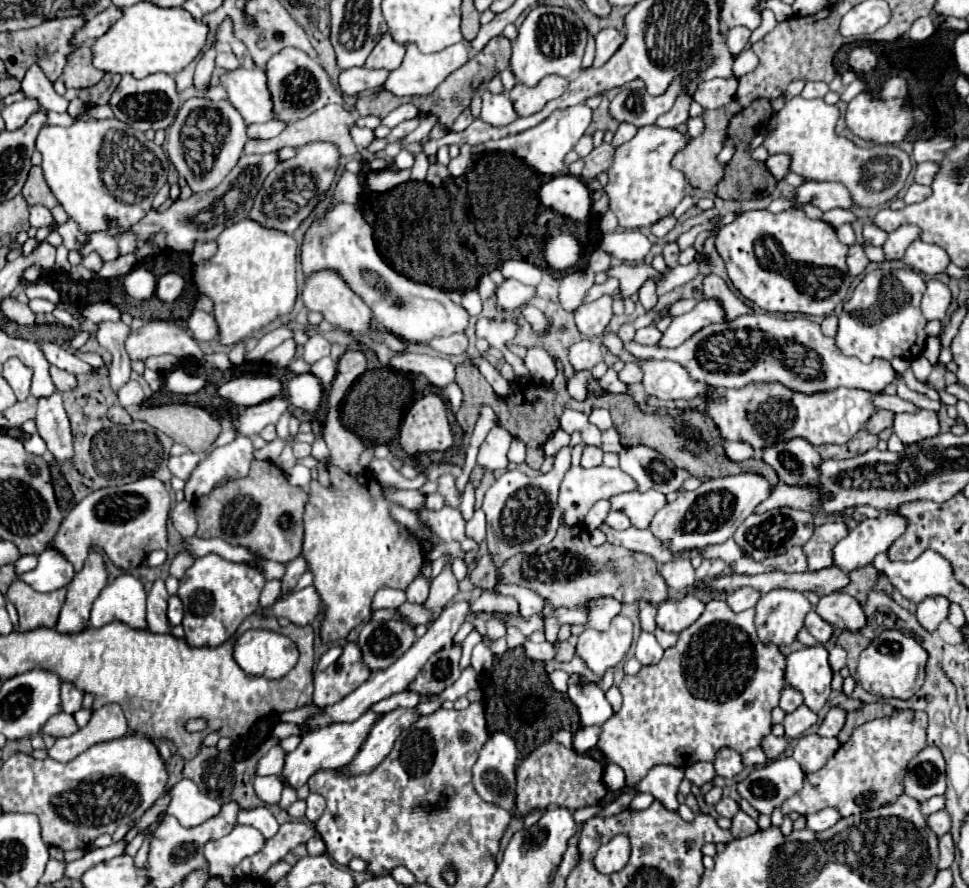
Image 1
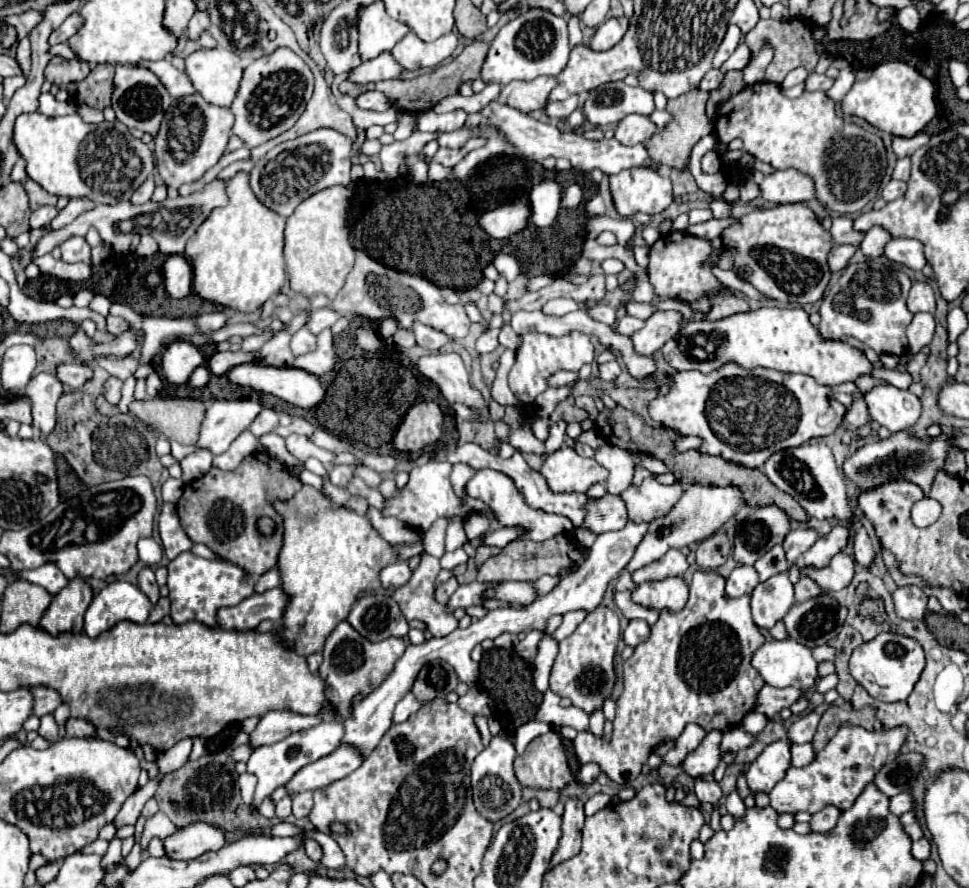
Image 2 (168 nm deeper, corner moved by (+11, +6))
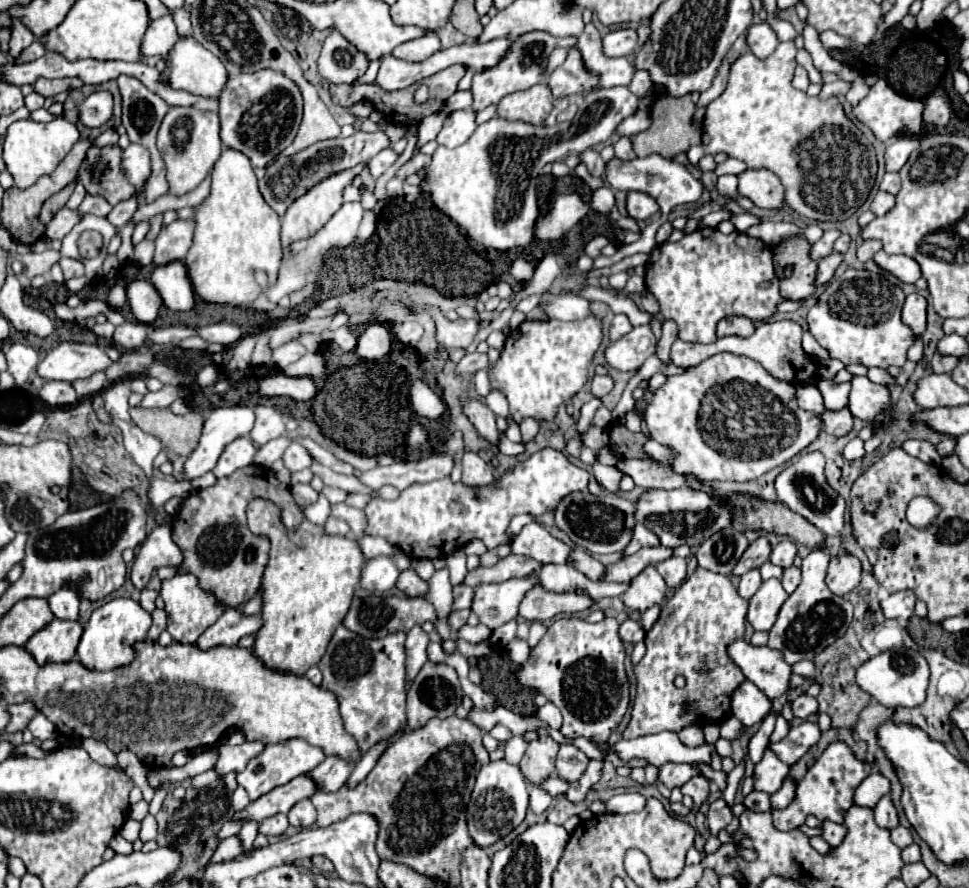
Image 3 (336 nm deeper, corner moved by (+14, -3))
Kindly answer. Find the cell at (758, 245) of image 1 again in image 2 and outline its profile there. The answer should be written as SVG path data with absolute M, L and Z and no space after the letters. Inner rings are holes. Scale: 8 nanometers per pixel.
M781 204L771 210L751 212L747 216L739 218L739 224L727 226L721 234L721 240L723 240L723 246L737 250L737 254L735 254L737 266L741 266L741 264L751 266L751 274L741 274L741 278L749 280L757 290L761 290L763 294L767 294L773 300L795 302L795 304L817 302L829 284L831 272L827 266L827 254L833 244L829 240L829 232L819 224L817 216L803 204Z

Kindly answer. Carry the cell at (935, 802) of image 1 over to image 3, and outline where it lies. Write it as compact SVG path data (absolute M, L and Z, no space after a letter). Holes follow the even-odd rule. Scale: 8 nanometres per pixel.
M884 795L878 801L878 805L874 807L874 817L876 817L876 823L884 829L894 829L898 825L898 813L896 813L896 807L888 795Z

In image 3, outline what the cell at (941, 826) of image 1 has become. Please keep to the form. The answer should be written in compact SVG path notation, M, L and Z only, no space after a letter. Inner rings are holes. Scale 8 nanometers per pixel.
M898 825L898 827L894 827L890 833L892 833L892 841L894 841L898 847L904 849L904 847L912 845L912 833L910 833L910 829Z

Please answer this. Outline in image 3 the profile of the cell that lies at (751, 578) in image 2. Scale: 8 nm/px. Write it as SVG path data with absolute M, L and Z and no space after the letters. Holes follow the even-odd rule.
M756 569L748 571L746 575L740 577L740 583L738 583L738 595L744 597L744 599L750 599L762 585L762 579L760 579L760 573Z

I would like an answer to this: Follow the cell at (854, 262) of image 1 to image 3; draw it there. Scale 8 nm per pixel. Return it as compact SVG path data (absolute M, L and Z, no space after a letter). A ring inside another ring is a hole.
M832 253L828 257L824 257L822 261L818 261L818 273L816 273L816 283L818 285L824 285L832 279L834 271L838 269L838 265L842 263L842 253Z

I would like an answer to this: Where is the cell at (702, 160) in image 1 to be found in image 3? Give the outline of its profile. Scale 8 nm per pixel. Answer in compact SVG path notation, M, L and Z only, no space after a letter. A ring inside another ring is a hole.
M660 95L654 105L652 105L652 127L648 131L642 131L638 135L632 137L634 143L634 151L638 157L646 157L650 153L658 153L666 159L672 159L678 153L688 151L692 145L700 145L700 135L702 135L702 123L692 123L692 117L696 113L696 105L692 103L692 99L688 95L684 97L668 97L668 95Z

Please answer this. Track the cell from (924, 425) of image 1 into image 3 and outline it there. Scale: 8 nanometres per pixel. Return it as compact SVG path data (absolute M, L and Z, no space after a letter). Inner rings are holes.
M854 377L852 389L850 389L850 411L854 417L866 421L870 427L874 427L874 421L878 421L878 413L886 413L886 423L882 423L882 431L888 429L890 423L894 423L894 405L890 399L890 389L884 385L870 383L868 377Z

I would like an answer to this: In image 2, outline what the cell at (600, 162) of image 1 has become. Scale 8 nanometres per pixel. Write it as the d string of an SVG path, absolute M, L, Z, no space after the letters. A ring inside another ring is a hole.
M491 102L489 106L485 106L481 110L481 114L491 122L495 124L507 138L509 142L527 158L533 158L533 160L545 160L547 156L553 156L553 158L567 158L575 170L581 170L581 172L591 172L593 168L599 168L601 172L605 174L617 174L621 170L629 170L629 168L635 168L635 166L645 166L645 168L653 168L653 170L659 170L659 166L649 158L649 154L645 152L644 143L637 144L637 146L625 146L625 144L619 144L615 138L611 140L601 140L601 142L595 142L595 140L587 140L583 138L583 134L577 134L577 132L569 132L569 134L561 134L555 126L547 124L547 122L539 122L535 118L531 118L529 114L523 114L515 108L509 108L509 106L503 106L499 102Z

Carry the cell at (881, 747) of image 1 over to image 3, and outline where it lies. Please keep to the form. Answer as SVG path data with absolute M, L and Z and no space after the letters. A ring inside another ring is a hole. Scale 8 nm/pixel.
M830 743L826 751L820 755L820 759L808 769L808 773L798 781L796 785L796 795L794 801L784 807L784 809L774 809L772 811L772 823L780 831L790 831L796 829L806 821L808 815L814 815L820 821L834 821L834 823L844 823L846 811L854 805L854 789L870 775L870 763L860 761L854 757L854 751L842 743Z

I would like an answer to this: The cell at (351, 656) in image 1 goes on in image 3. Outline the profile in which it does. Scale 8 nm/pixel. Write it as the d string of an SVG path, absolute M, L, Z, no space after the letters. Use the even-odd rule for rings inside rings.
M340 625L318 663L322 687L338 697L344 729L356 739L360 751L368 751L380 739L390 739L406 719L404 641L406 633L392 633L384 639L364 639Z

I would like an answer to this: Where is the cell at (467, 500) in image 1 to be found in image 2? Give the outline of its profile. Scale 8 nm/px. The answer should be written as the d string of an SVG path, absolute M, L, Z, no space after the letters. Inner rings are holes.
M437 520L431 530L423 536L423 546L425 552L431 556L443 556L445 554L445 530L447 530L447 520Z

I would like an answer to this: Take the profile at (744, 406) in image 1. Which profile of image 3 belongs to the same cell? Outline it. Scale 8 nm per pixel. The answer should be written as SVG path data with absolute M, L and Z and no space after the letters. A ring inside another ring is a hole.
M718 353L704 363L690 367L682 375L670 375L644 409L644 417L650 437L676 449L678 457L672 465L674 471L680 475L696 475L700 481L758 479L770 469L788 463L794 455L816 441L822 431L822 419L818 415L798 409L798 401L794 401L794 385L774 379L756 361L734 357L730 353Z

